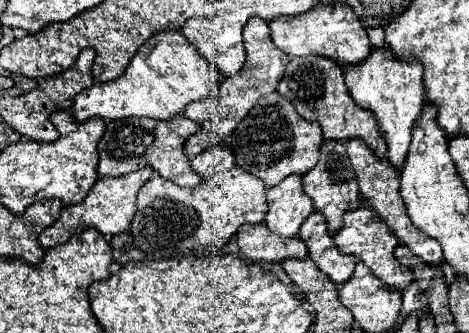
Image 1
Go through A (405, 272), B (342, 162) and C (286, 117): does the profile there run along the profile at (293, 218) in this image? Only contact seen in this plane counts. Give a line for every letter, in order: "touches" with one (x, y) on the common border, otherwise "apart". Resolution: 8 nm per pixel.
A: apart
B: touches (307, 193)
C: touches (284, 178)

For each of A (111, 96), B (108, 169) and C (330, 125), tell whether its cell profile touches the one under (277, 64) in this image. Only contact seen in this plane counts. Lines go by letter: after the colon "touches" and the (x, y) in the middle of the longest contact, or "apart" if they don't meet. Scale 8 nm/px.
A: touches (192, 102)
B: touches (192, 134)
C: touches (282, 74)

